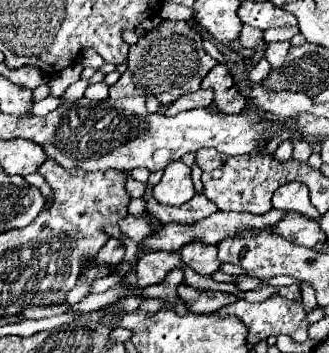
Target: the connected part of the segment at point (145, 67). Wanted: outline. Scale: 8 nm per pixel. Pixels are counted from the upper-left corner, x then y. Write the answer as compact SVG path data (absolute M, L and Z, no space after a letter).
M163 21L153 31L147 31L137 45L131 45L127 71L109 89L109 97L123 99L137 95L155 95L163 105L171 105L177 97L197 91L203 77L217 65L217 61L203 51L201 41L203 37L195 33L187 21Z

